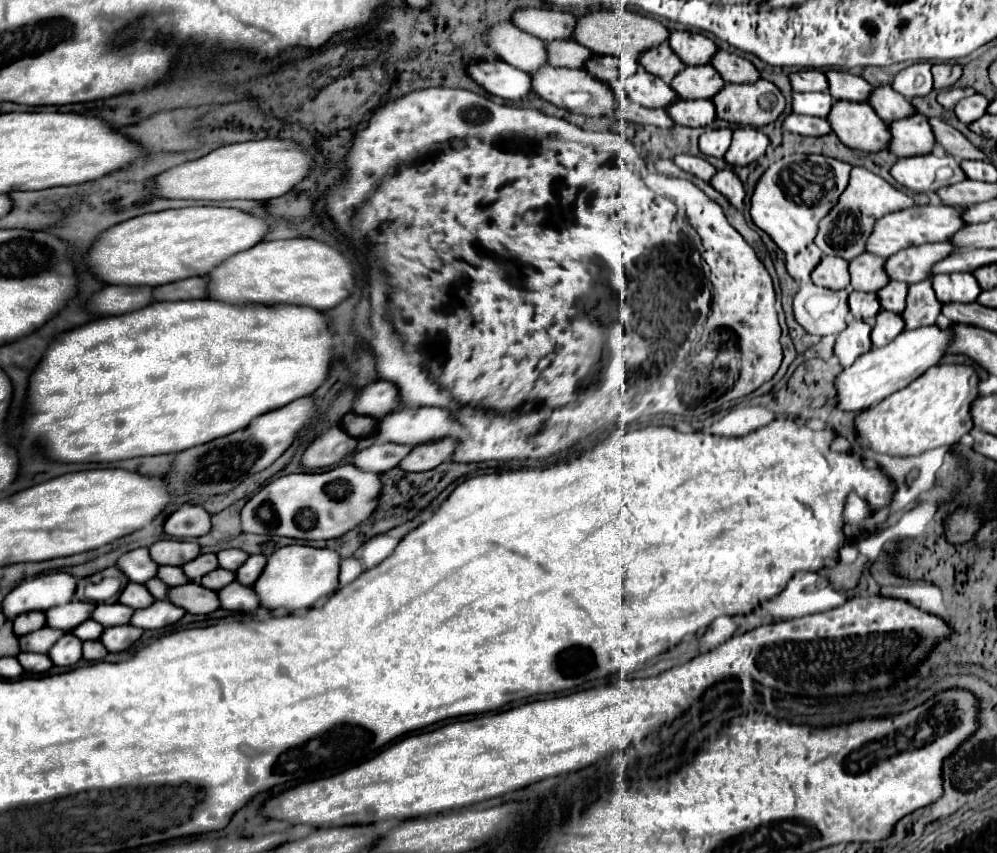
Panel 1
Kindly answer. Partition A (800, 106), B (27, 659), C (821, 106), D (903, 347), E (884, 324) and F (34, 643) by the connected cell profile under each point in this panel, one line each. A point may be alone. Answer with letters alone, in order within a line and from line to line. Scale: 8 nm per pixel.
A C
B
D
E
F

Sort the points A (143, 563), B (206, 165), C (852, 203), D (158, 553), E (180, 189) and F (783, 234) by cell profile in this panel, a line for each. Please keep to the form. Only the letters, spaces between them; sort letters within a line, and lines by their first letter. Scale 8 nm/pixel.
A
B E
C
D
F

